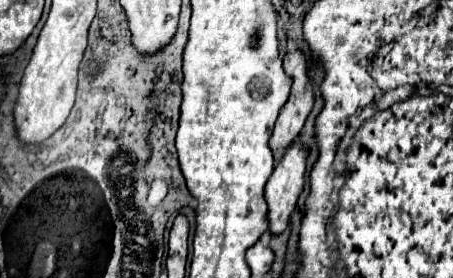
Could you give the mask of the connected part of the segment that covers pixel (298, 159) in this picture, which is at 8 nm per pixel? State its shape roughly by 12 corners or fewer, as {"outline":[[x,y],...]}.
{"outline":[[295,140],[265,184],[269,230],[287,228],[305,186],[307,148]]}

